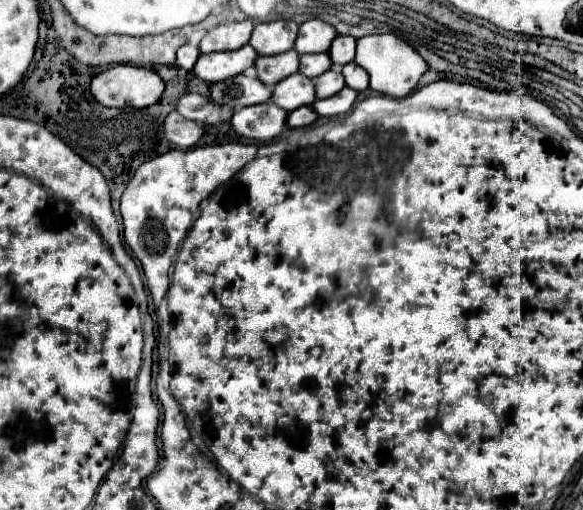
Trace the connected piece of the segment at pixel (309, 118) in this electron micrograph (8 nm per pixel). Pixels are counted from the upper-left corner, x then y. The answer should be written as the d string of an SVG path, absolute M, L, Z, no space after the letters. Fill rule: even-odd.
M298 107L292 113L288 113L286 123L288 127L306 127L306 125L312 125L316 119L318 115L314 113L312 107Z

